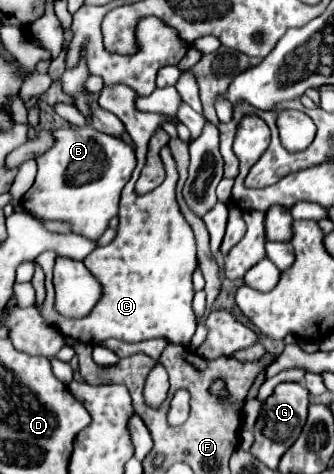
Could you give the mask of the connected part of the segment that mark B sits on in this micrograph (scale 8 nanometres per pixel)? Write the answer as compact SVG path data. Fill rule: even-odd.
M86 125L80 129L54 131L54 147L50 147L36 161L38 161L38 175L34 185L26 191L26 195L20 201L22 209L28 213L34 213L38 219L44 219L44 221L68 223L74 233L84 235L88 239L100 239L102 233L108 229L110 219L118 213L120 191L128 183L136 167L134 149L128 143L124 143L120 137L100 133L92 125Z

